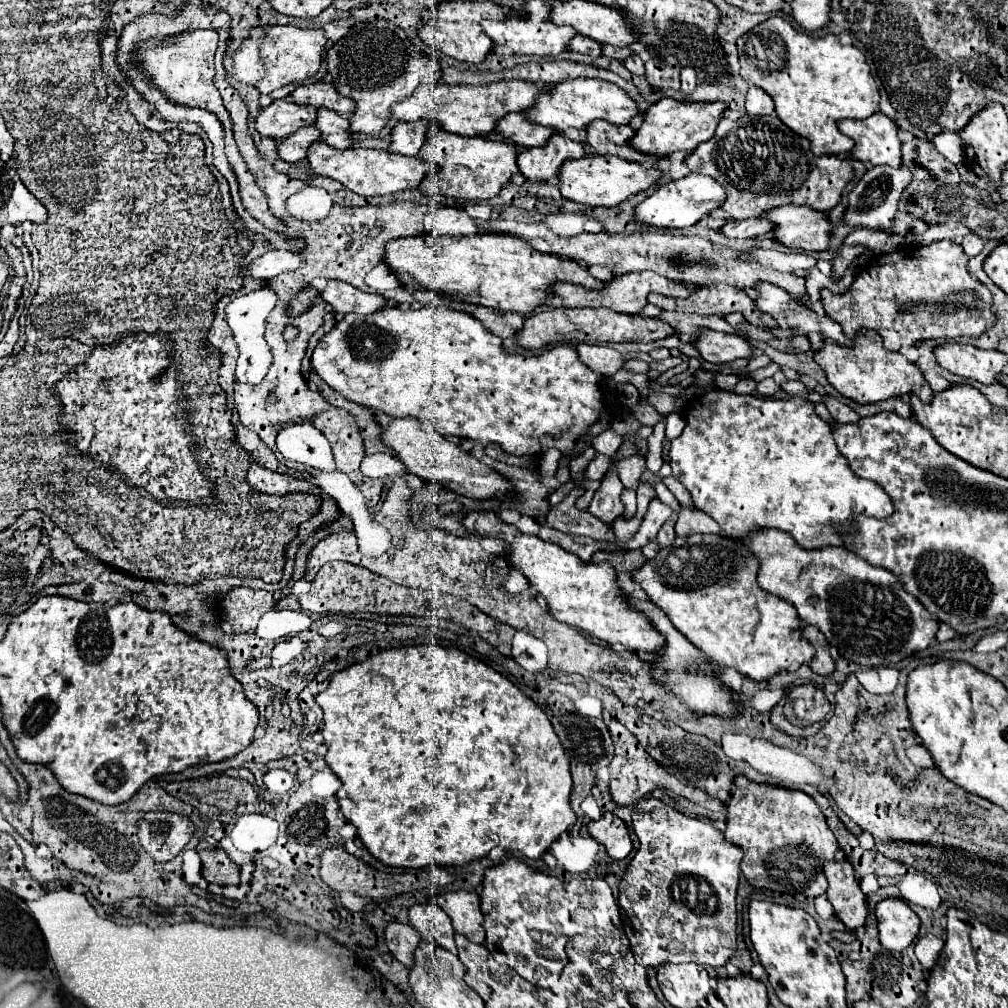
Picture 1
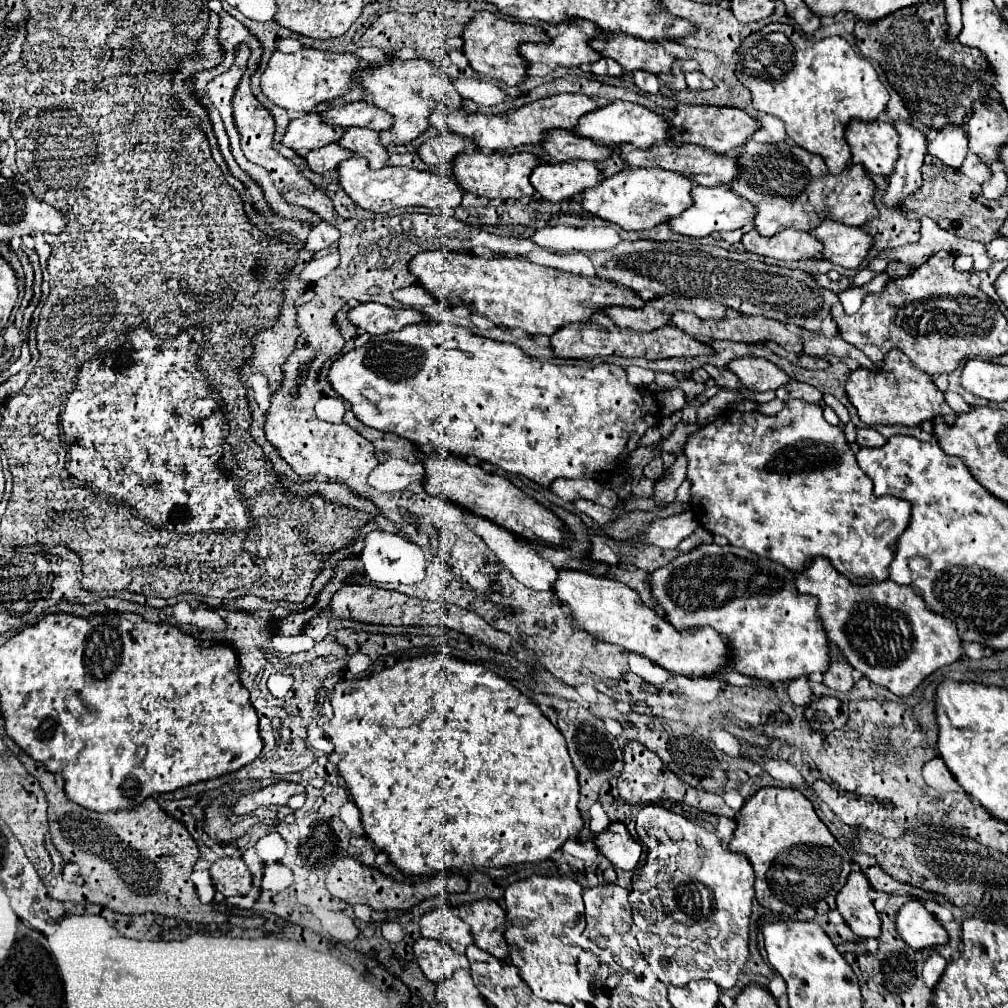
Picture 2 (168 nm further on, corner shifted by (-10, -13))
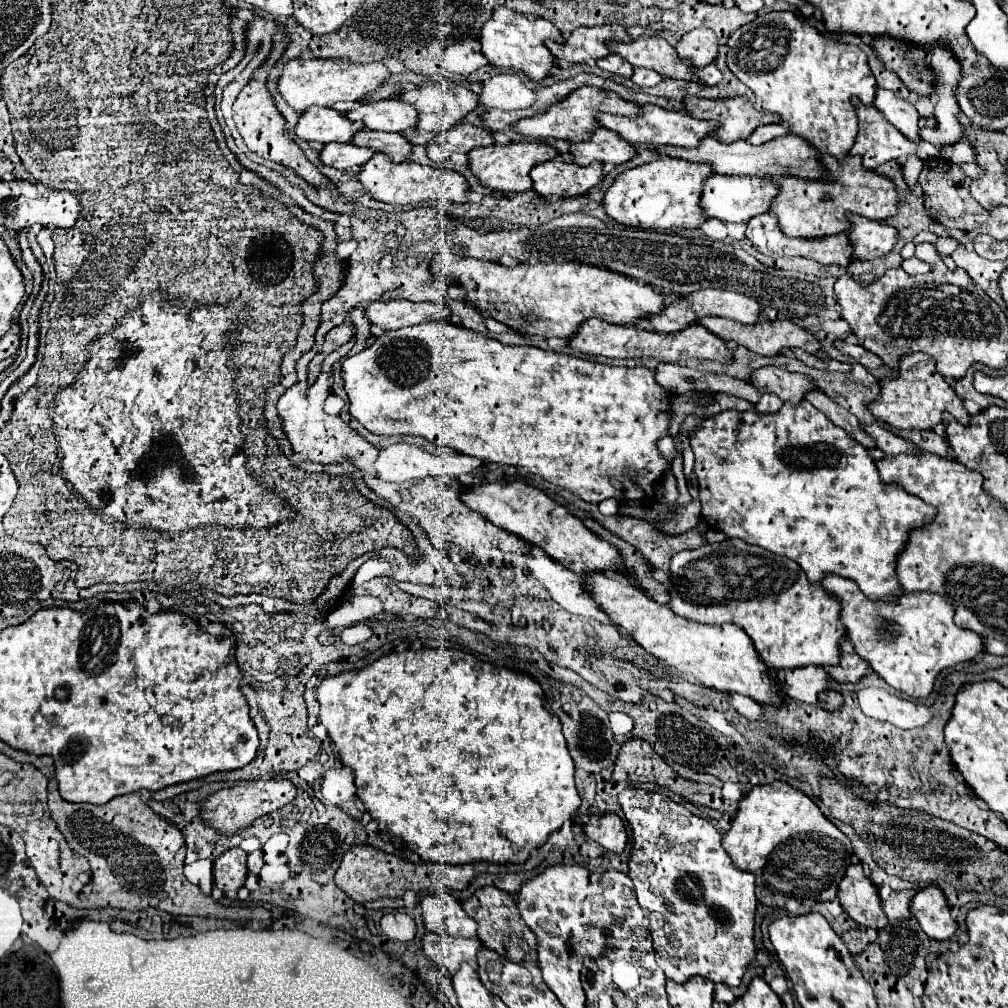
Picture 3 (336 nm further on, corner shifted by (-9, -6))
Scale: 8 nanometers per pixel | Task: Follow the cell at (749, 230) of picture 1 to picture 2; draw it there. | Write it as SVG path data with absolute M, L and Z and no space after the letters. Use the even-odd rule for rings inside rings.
M750 230L742 236L742 246L748 252L770 256L776 260L808 260L808 258L820 258L822 244L812 238L808 232L800 230L782 230L770 238L760 236L756 230Z

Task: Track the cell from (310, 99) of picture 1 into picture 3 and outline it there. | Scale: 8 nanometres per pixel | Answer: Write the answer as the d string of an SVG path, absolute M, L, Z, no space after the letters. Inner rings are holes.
M389 99L389 101L369 101L355 111L345 113L351 121L363 121L367 129L387 131L387 133L403 133L417 123L417 111L405 101Z

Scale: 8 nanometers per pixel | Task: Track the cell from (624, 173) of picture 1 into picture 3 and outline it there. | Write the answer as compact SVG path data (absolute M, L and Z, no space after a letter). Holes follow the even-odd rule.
M661 157L653 163L621 173L605 193L603 207L611 219L637 229L697 229L709 217L701 211L705 179L713 175L709 163L691 163L675 157Z

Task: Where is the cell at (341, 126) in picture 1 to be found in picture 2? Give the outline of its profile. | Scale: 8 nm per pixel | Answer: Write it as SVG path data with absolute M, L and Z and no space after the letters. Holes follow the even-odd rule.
M344 128L344 138L340 138L338 144L356 156L366 158L372 168L382 168L388 160L386 146L380 144L378 134L368 128Z

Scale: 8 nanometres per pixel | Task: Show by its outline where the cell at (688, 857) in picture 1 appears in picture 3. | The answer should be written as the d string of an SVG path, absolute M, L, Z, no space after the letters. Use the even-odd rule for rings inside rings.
M629 785L619 793L619 803L633 831L633 851L627 861L629 877L635 883L637 901L645 911L659 967L677 983L701 975L713 983L725 983L731 987L741 985L747 965L755 959L755 877L733 867L731 857L721 847L719 831L707 819L693 815L667 795Z

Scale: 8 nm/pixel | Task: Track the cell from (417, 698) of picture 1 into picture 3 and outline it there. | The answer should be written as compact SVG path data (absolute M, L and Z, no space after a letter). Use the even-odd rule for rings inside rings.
M410 648L409 651L401 653L389 653L363 669L345 671L335 677L325 677L319 683L319 687L315 687L315 697L319 701L319 721L325 725L331 741L335 741L341 763L353 769L357 797L365 803L373 821L377 821L379 833L401 839L405 847L415 851L425 861L441 861L453 865L475 861L525 863L529 853L541 847L553 831L561 829L561 825L581 805L573 781L575 767L565 745L565 737L561 733L559 717L547 707L541 685L521 671L479 661L475 655L457 649L421 648L419 651L413 651Z

